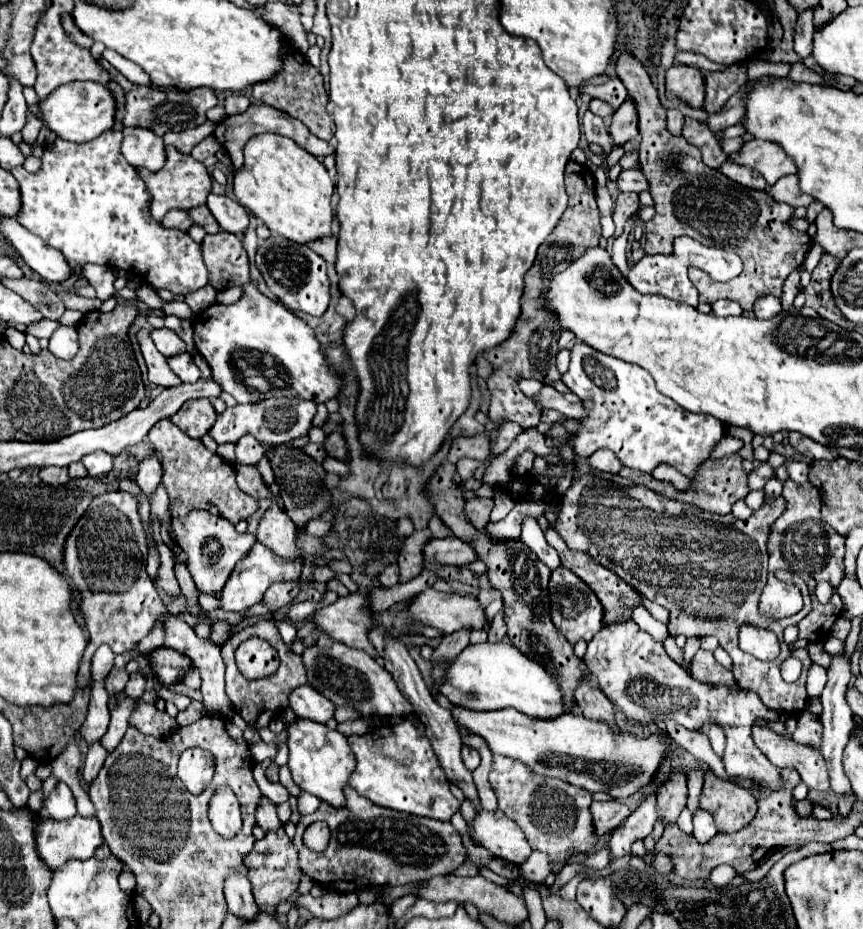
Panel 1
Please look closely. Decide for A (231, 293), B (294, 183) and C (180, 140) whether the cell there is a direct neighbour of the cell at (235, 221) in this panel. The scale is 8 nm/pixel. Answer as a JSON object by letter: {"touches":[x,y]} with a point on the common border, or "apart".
{"A":"apart","B":{"touches":[241,204]},"C":"apart"}

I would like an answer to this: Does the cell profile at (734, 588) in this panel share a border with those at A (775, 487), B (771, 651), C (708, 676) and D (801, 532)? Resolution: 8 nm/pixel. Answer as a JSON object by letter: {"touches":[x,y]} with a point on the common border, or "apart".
{"A":{"touches":[773,499]},"B":{"touches":[762,628]},"C":{"touches":[735,679]},"D":{"touches":[769,533]}}

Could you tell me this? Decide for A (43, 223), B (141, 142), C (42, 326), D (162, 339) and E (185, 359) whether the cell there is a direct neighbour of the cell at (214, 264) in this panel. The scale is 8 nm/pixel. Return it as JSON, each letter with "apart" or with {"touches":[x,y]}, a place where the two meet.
{"A":{"touches":[205,262]},"B":"apart","C":"apart","D":"apart","E":"apart"}

